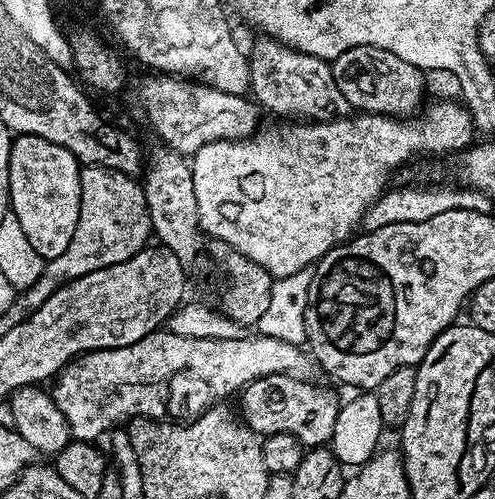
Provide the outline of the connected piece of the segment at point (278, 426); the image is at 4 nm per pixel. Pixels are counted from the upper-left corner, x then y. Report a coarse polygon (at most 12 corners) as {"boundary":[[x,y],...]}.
{"boundary":[[291,375],[253,379],[240,418],[259,437],[329,444],[340,399]]}

